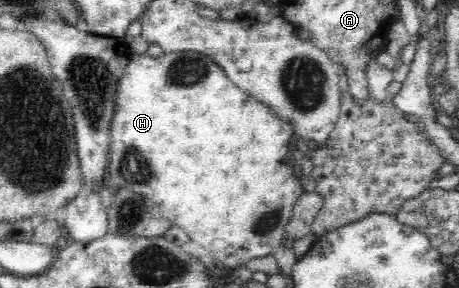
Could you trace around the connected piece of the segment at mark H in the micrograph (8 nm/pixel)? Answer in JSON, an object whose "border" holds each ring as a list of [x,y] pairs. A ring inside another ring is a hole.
{"border":[[[129,51],[128,55],[128,62],[125,64],[123,73],[120,73],[120,76],[117,78],[117,87],[113,106],[114,118],[112,118],[112,124],[110,124],[111,141],[108,149],[106,183],[110,187],[116,186],[116,188],[128,188],[133,192],[140,193],[144,195],[144,197],[147,197],[151,202],[154,202],[154,204],[156,204],[156,206],[160,208],[160,212],[162,213],[164,219],[168,219],[171,225],[180,227],[182,230],[184,230],[184,232],[188,234],[188,238],[190,238],[190,241],[192,240],[194,244],[198,244],[198,246],[202,246],[202,248],[206,248],[206,250],[209,250],[208,254],[210,254],[212,258],[215,258],[215,261],[220,261],[226,266],[231,266],[232,268],[234,268],[235,266],[240,267],[242,266],[242,264],[246,264],[248,261],[251,261],[256,257],[272,255],[274,254],[274,252],[276,252],[276,250],[278,250],[278,252],[286,250],[286,248],[282,248],[282,245],[284,245],[284,243],[281,241],[282,236],[284,236],[284,228],[286,228],[286,224],[288,224],[288,221],[292,216],[296,200],[298,200],[298,198],[300,198],[300,196],[302,196],[302,194],[305,192],[303,190],[304,178],[298,174],[299,172],[295,169],[295,167],[292,166],[292,168],[288,170],[288,142],[290,142],[292,136],[294,136],[293,126],[286,122],[282,122],[282,120],[280,120],[276,115],[271,113],[269,106],[266,106],[266,104],[264,103],[260,104],[260,102],[256,102],[256,98],[252,98],[252,96],[250,96],[247,91],[238,90],[238,88],[236,88],[236,85],[232,82],[232,79],[230,79],[230,77],[228,77],[228,75],[224,72],[224,69],[222,69],[220,65],[217,65],[209,56],[206,56],[204,53],[199,53],[196,51],[172,51],[169,53],[163,52],[159,56],[156,56],[154,58],[154,56],[148,55],[148,52],[145,54],[134,54]]]}

